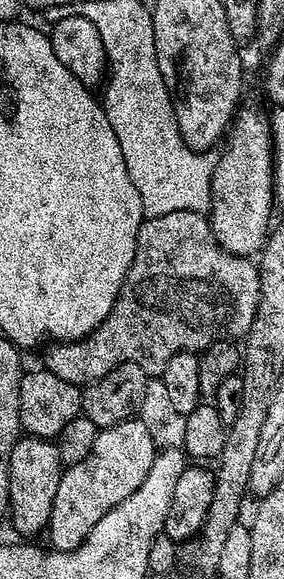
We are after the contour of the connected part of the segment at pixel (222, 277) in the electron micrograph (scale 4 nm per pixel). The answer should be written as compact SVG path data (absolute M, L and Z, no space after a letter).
M173 212L163 216L151 216L143 219L138 231L138 245L132 266L126 275L126 281L122 284L120 294L108 314L108 318L95 332L90 333L84 340L77 342L58 342L46 352L45 371L56 374L56 378L64 378L64 382L72 382L79 386L85 386L104 378L118 364L139 364L147 374L161 374L164 366L176 354L181 352L201 353L210 347L211 344L226 338L242 338L250 331L252 322L256 318L260 298L260 278L258 277L259 265L253 259L244 256L233 256L230 252L224 251L218 244L218 239L214 236L214 231L210 229L210 221L200 212Z

